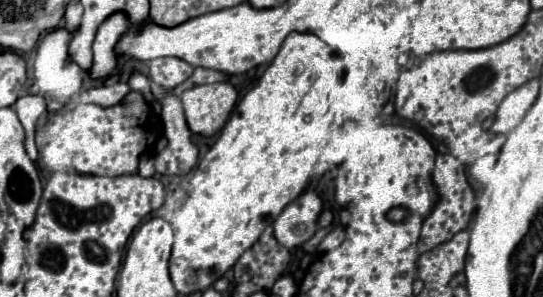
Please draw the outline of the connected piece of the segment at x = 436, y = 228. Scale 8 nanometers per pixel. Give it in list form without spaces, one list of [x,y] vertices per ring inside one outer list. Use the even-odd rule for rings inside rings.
[[[448,153],[448,155],[438,155],[436,157],[436,167],[434,167],[434,173],[432,173],[432,181],[436,185],[436,191],[438,191],[440,199],[438,199],[434,211],[422,223],[422,235],[420,235],[420,241],[418,241],[418,251],[420,253],[426,253],[426,251],[438,247],[440,243],[450,241],[458,231],[468,229],[472,213],[474,213],[474,205],[476,205],[476,195],[474,195],[474,189],[468,183],[466,167],[454,155]]]

